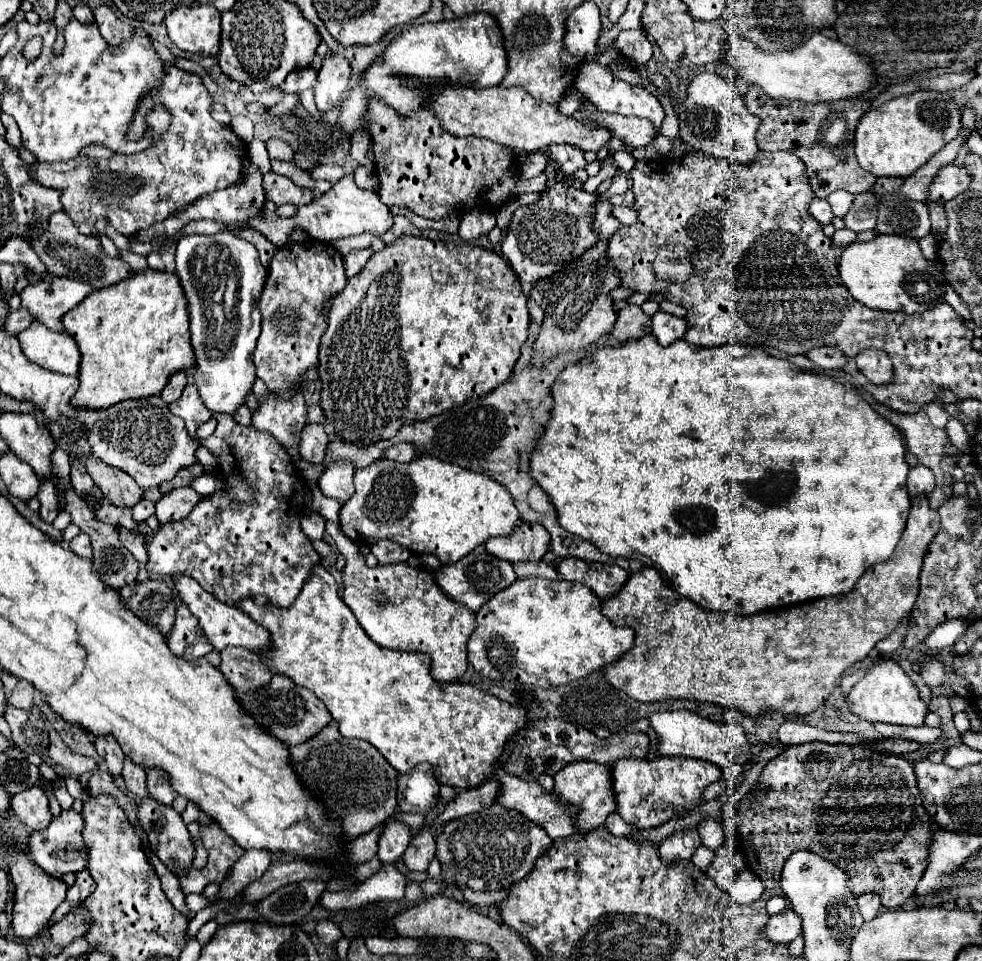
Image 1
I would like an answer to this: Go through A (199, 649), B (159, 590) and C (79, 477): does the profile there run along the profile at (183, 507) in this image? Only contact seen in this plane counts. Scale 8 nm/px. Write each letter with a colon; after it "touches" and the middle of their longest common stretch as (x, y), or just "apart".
A: apart
B: apart
C: apart

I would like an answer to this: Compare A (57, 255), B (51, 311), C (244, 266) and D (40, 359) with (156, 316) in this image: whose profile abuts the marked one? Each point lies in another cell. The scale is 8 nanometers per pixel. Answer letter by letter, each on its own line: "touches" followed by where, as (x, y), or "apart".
A: touches (112, 284)
B: touches (72, 309)
C: touches (189, 317)
D: touches (78, 349)

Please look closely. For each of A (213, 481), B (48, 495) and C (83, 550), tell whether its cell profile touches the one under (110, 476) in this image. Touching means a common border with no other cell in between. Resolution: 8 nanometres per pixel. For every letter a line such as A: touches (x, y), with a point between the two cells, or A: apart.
A: apart
B: apart
C: apart

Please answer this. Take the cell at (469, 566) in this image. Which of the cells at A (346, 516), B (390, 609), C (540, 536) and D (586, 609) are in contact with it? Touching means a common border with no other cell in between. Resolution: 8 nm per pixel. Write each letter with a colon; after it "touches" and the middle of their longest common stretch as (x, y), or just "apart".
A: touches (458, 560)
B: touches (451, 597)
C: touches (498, 557)
D: touches (494, 595)

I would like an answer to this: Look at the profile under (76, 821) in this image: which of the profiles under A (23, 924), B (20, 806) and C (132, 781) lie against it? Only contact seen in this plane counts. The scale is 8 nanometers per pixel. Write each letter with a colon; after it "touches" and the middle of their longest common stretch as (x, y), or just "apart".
A: touches (43, 869)
B: touches (45, 827)
C: apart

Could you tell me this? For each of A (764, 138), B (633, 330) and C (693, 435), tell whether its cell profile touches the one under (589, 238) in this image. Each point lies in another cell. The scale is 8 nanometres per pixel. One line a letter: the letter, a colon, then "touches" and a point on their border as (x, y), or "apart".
A: apart
B: apart
C: apart

